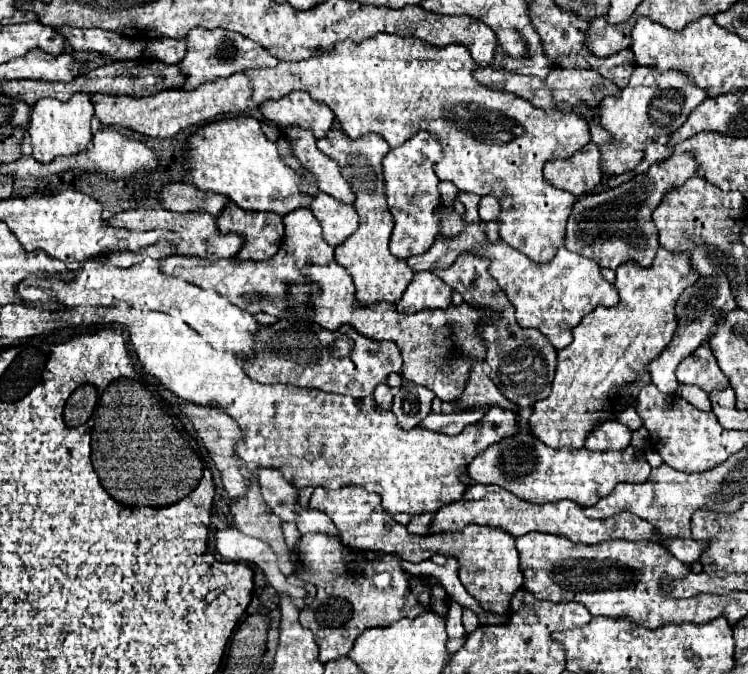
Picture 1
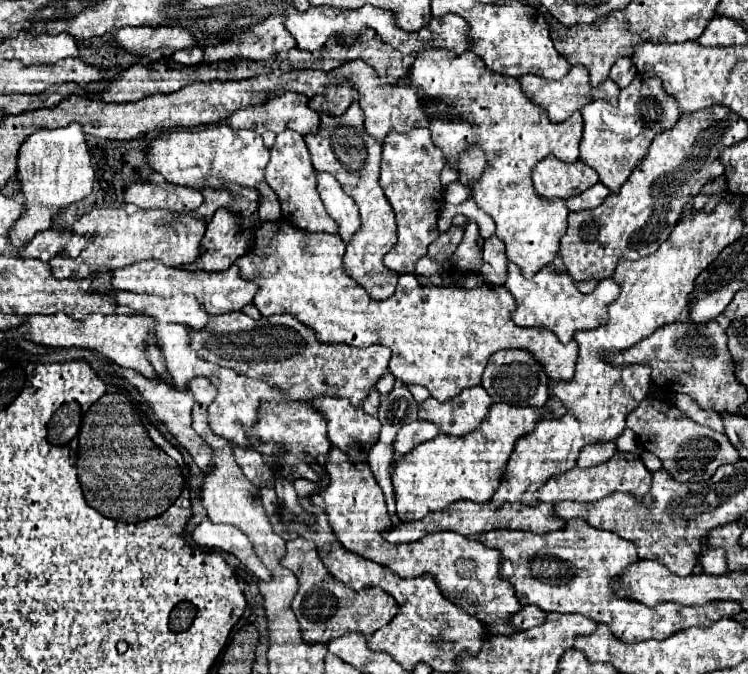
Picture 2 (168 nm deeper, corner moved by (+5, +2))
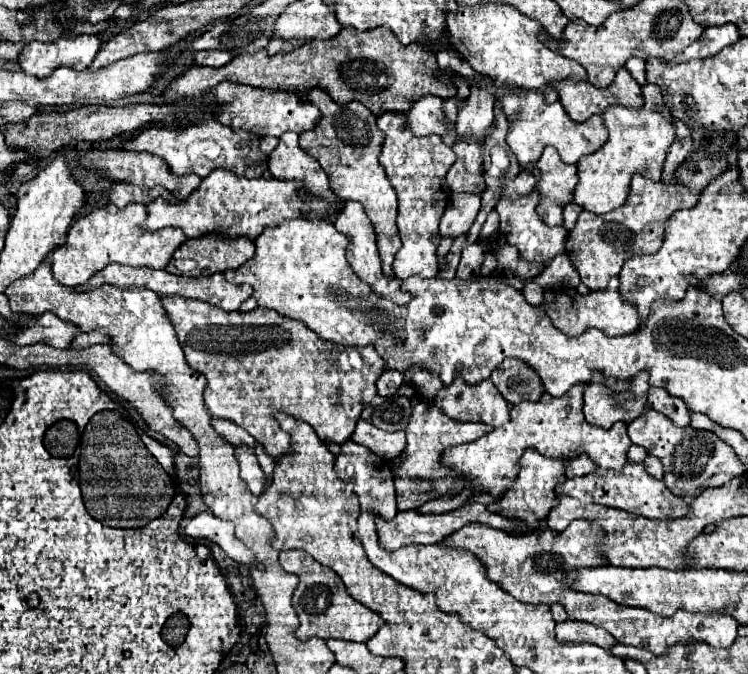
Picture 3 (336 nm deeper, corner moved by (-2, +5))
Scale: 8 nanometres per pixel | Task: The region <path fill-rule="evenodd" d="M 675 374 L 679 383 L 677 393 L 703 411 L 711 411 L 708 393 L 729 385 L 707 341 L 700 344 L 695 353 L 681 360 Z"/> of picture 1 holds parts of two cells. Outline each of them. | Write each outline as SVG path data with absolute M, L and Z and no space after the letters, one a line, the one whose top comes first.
M707 341L700 344L695 353L681 360L675 374L678 383L694 384L706 393L729 385Z
M679 383L677 393L696 408L702 409L703 411L711 411L711 402L708 393L702 390L702 388L694 384Z

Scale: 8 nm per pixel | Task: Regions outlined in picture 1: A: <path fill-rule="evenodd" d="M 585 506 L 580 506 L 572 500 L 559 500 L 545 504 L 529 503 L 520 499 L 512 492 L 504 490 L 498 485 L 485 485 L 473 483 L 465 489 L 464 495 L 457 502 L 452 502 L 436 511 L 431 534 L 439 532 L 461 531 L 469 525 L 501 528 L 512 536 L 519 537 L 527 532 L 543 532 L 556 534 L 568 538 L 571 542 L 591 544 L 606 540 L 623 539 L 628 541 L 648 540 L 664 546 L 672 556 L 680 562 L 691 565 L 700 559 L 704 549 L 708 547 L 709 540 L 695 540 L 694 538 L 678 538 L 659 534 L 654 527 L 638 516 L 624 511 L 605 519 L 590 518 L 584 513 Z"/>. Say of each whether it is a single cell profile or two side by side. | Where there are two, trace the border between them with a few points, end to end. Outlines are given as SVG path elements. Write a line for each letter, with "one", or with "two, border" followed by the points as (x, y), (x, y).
A: one

